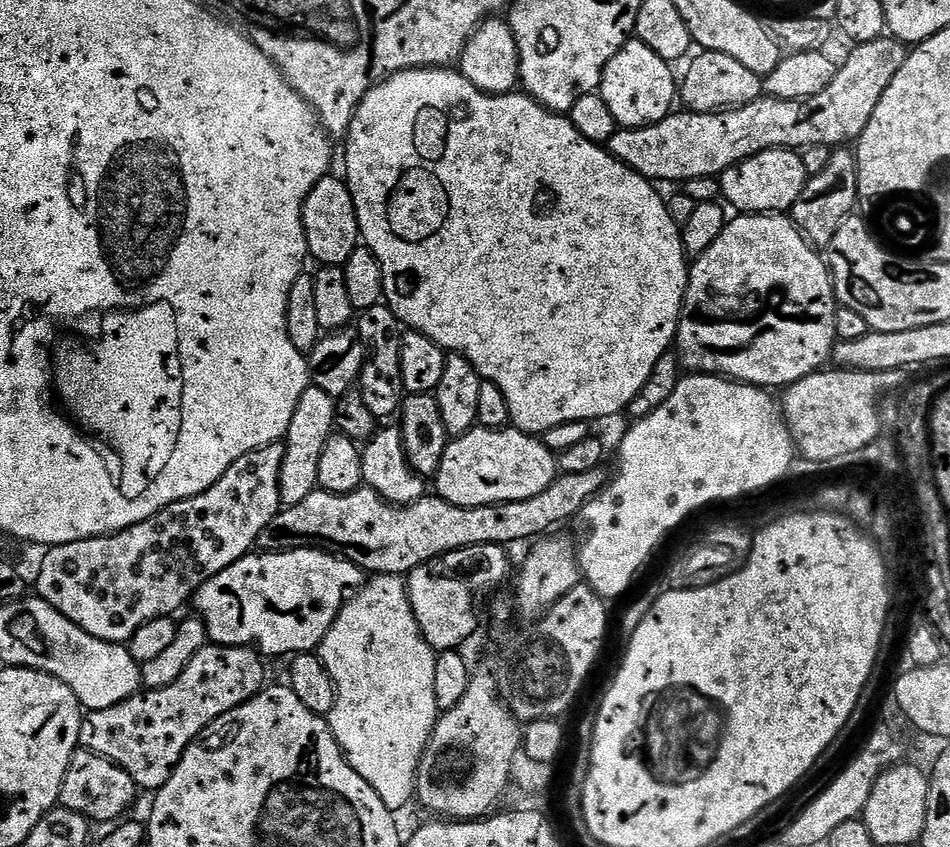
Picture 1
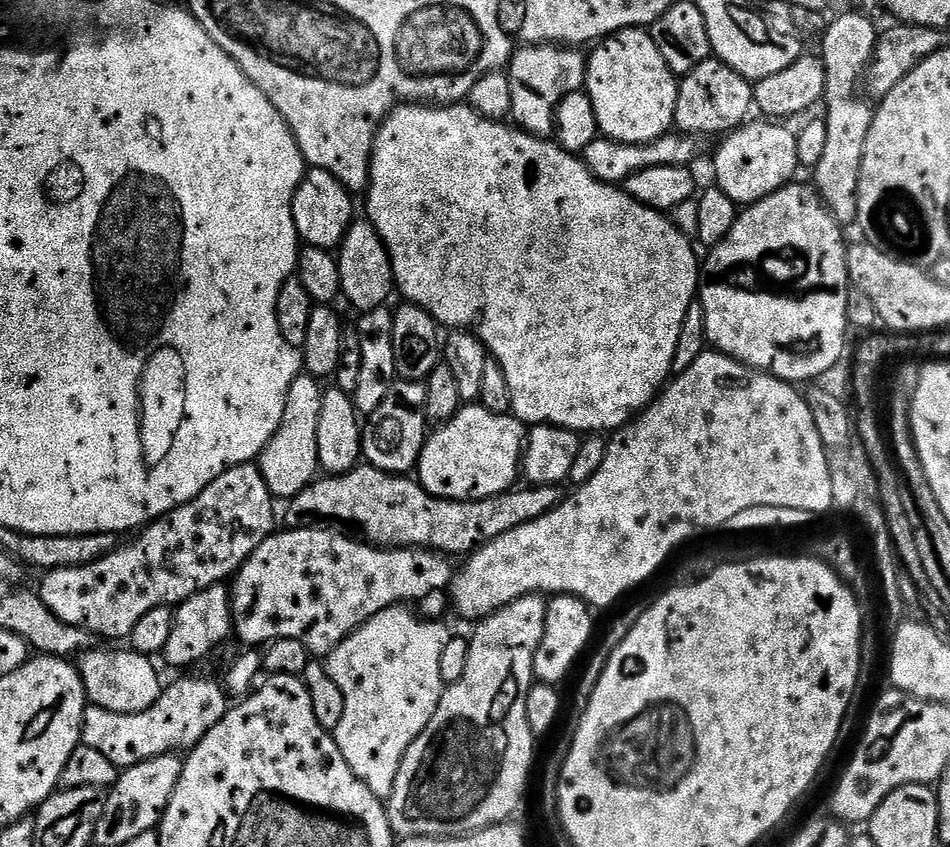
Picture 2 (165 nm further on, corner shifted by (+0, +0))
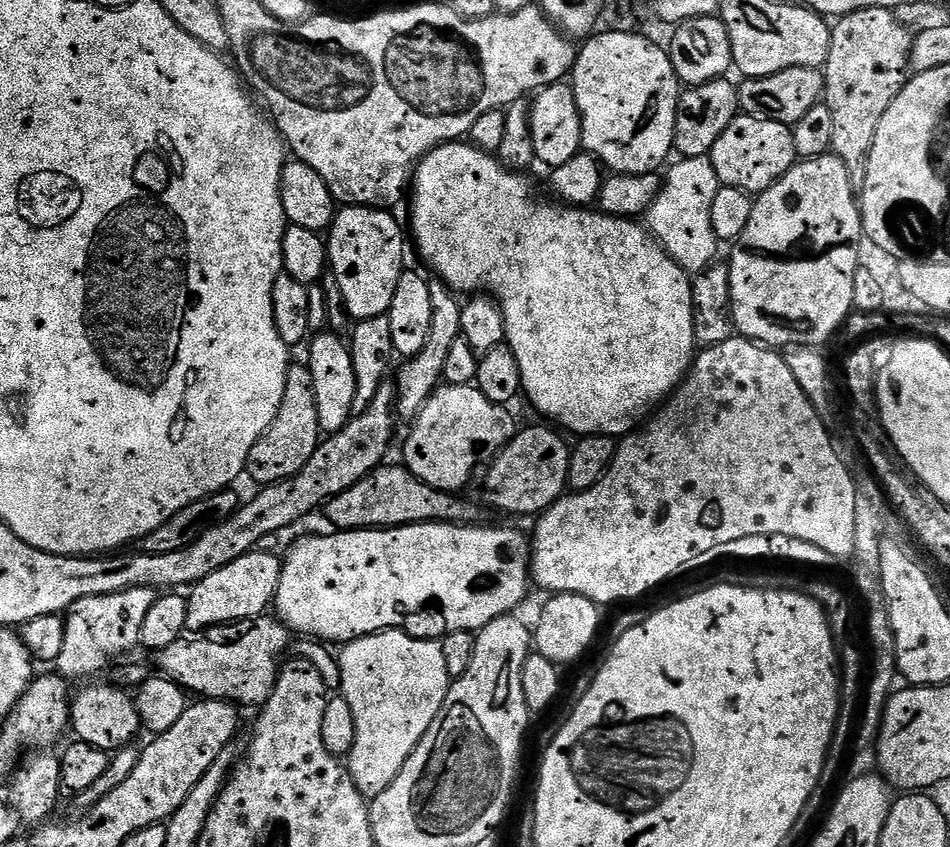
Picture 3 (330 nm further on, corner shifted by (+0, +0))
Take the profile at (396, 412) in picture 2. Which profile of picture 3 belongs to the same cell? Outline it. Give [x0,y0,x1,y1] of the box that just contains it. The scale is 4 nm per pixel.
[394,278,462,421]

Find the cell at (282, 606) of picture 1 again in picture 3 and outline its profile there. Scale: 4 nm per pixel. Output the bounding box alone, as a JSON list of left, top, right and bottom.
[274,522,530,646]

